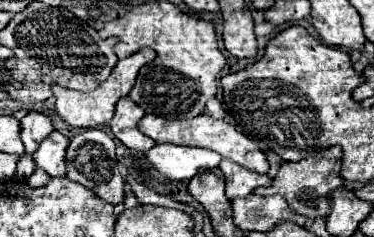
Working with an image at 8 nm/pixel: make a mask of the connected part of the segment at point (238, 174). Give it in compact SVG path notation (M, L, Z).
M230 159L220 161L220 171L226 177L226 195L228 195L228 199L246 197L260 185L266 185L266 187L272 185L272 179L268 175L248 171L246 167L242 167L242 165L238 165Z

